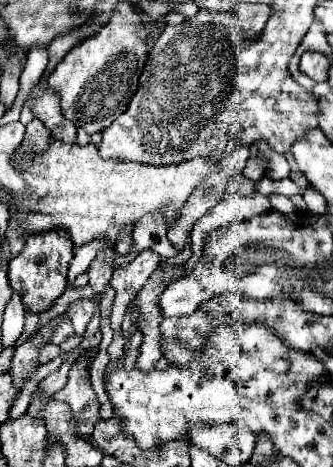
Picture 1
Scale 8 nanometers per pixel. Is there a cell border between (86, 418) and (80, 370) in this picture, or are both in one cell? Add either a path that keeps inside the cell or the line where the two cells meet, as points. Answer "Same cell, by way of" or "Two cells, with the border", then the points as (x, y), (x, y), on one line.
Same cell, by way of (90, 414)

